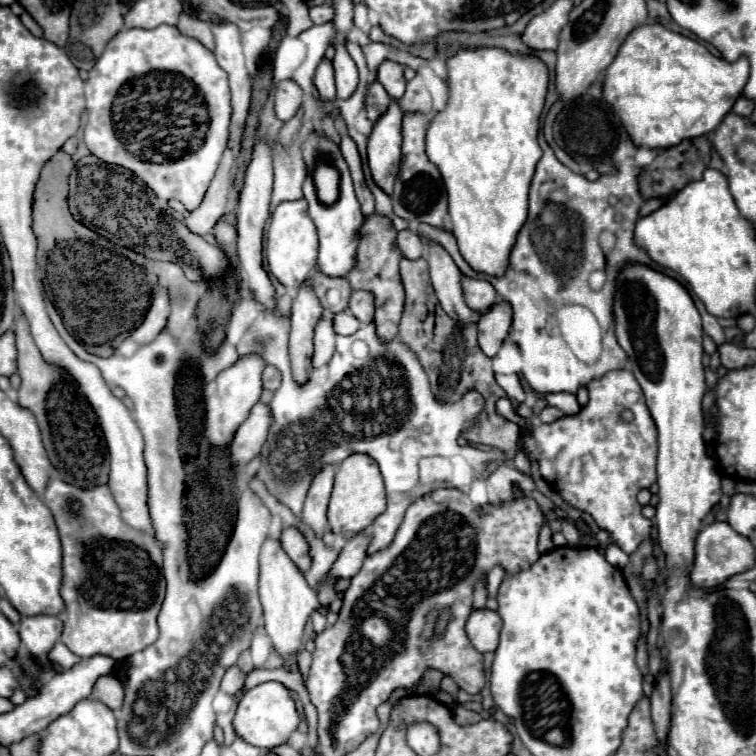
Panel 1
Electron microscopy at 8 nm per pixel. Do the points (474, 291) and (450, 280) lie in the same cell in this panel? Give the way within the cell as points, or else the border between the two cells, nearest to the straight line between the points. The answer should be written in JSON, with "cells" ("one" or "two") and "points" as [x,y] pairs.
{"cells":"two","points":[[462,276],[465,301],[469,304],[469,307],[471,307],[471,309],[474,309],[476,312],[478,312],[478,314],[480,314]]}

